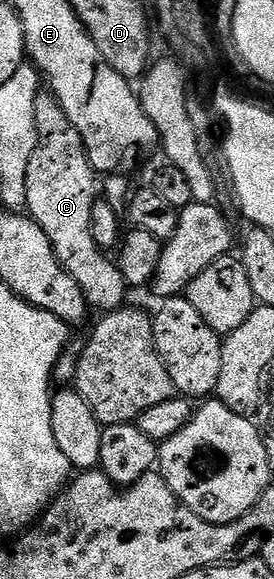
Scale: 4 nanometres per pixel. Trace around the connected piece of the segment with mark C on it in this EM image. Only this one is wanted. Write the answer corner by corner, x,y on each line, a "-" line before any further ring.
41,93
37,97
34,113
36,114
38,141
34,153
30,156
30,165
26,165
27,214
40,226
42,233
46,233
46,237
50,237
52,248
62,269
66,269
66,273
70,273
70,277
74,277
74,281
78,281
78,289
82,289
84,300
87,301
89,308
93,312
100,311
99,313
119,311
121,307
125,306
127,299
124,298
130,294
129,285
122,277
119,266
113,260
111,263
108,260
109,256
101,251
98,245
94,245
94,237
90,233
90,209
94,209
98,198
98,172
90,165
78,129
74,129
74,125
70,125
66,113
52,94

